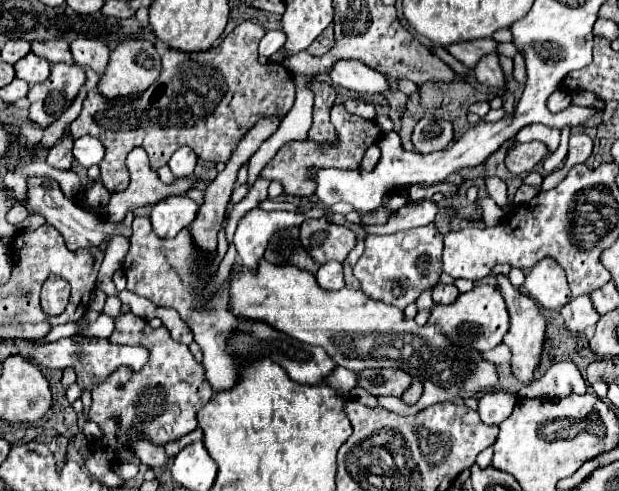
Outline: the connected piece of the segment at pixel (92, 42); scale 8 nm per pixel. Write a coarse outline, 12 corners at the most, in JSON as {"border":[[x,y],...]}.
{"border":[[75,39],[73,59],[79,67],[105,75],[109,49],[99,39]]}

